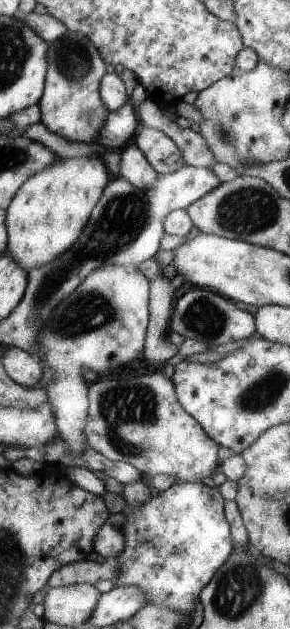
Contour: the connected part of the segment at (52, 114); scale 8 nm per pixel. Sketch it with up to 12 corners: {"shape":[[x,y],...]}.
{"shape":[[72,30],[50,44],[42,122],[96,143],[109,62]]}

